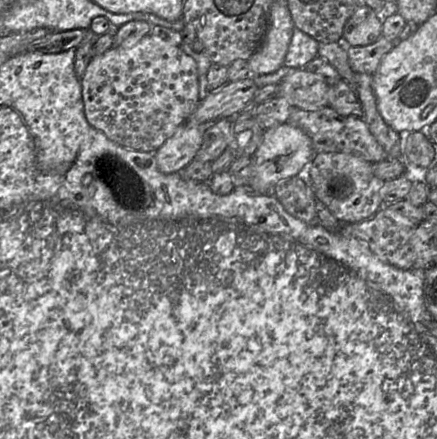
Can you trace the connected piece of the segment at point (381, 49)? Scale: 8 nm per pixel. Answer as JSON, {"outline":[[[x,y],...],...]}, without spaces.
{"outline":[[[383,35],[377,41],[366,46],[348,46],[346,52],[351,69],[357,73],[373,75],[381,59],[395,46],[397,41],[390,41]]]}

